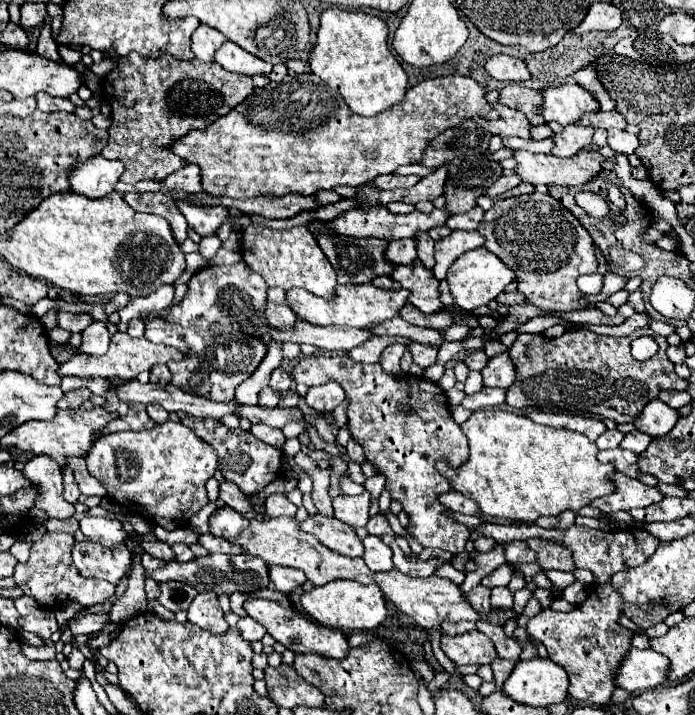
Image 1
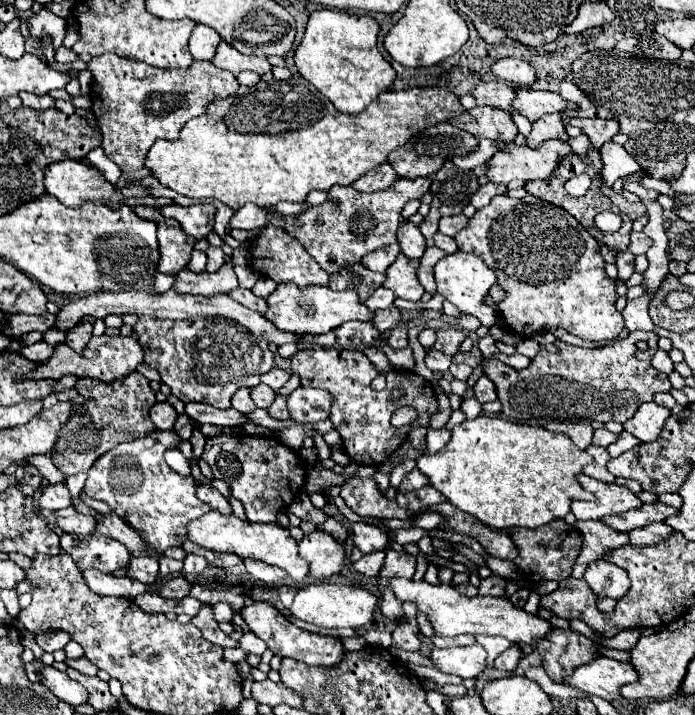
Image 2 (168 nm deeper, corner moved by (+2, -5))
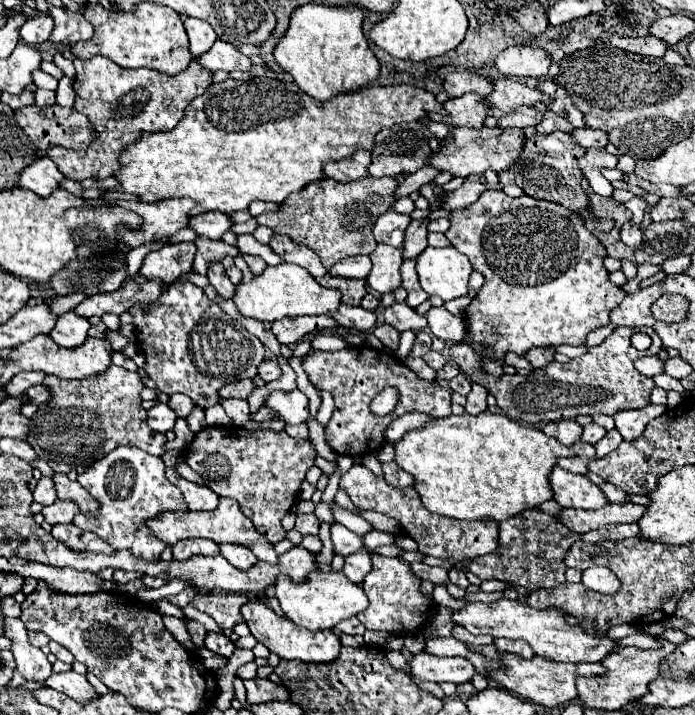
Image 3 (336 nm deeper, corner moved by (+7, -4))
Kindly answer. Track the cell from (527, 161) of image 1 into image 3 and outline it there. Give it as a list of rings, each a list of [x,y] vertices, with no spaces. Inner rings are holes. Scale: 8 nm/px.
[[[453,129],[455,135],[453,143],[441,143],[441,153],[433,153],[431,165],[451,171],[453,175],[469,177],[469,175],[483,175],[487,169],[491,171],[509,171],[513,163],[521,157],[523,145],[525,145],[525,133],[523,129],[481,129],[481,131],[471,131],[471,129]]]

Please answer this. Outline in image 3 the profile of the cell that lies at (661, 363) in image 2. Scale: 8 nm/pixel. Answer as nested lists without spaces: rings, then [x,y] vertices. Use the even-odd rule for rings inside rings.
[[[645,355],[645,357],[637,359],[635,367],[637,367],[637,371],[639,371],[641,375],[655,377],[655,375],[663,373],[663,369],[665,369],[665,361],[663,361],[661,357],[657,357],[657,355]]]

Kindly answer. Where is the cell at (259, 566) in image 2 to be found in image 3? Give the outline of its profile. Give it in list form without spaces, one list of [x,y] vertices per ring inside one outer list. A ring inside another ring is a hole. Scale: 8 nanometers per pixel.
[[[219,545],[221,547],[221,555],[233,565],[233,567],[237,567],[237,569],[251,569],[255,563],[257,563],[257,557],[249,551],[249,549],[245,549],[245,547],[241,547],[241,545]]]

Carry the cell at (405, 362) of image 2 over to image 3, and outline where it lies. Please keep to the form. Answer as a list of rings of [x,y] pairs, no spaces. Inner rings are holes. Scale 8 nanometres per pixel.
[[[379,325],[379,327],[375,327],[373,329],[373,335],[385,345],[385,347],[389,347],[389,349],[399,349],[399,333],[391,327],[391,325]]]

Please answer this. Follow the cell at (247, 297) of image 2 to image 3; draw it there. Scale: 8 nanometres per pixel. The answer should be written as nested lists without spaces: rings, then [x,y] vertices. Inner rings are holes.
[[[213,263],[211,267],[209,267],[209,273],[207,273],[207,277],[209,277],[209,283],[217,289],[217,293],[221,295],[221,297],[225,297],[225,299],[233,299],[235,297],[235,285],[231,283],[231,279],[227,277],[227,273],[225,273],[225,269],[221,267],[221,263]]]

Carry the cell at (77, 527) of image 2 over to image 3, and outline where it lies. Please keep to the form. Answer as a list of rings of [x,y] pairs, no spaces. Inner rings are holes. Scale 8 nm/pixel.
[[[57,499],[57,503],[43,507],[41,515],[45,517],[45,521],[49,525],[57,525],[57,523],[73,523],[75,515],[79,513],[79,507],[73,501],[61,501]]]

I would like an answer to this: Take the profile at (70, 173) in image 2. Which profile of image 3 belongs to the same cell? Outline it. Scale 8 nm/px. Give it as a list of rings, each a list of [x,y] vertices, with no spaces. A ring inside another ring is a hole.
[[[41,157],[21,173],[19,185],[37,193],[39,197],[49,197],[55,189],[59,189],[61,181],[65,181],[65,175],[59,171],[59,167],[49,157]]]

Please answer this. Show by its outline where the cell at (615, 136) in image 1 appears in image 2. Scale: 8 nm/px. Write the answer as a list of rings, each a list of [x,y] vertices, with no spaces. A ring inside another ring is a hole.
[[[616,142],[604,144],[600,154],[602,154],[602,170],[598,174],[606,186],[612,186],[618,178],[624,178],[624,176],[630,176],[630,174],[642,170],[638,166],[638,162],[634,158],[630,158],[628,152]]]

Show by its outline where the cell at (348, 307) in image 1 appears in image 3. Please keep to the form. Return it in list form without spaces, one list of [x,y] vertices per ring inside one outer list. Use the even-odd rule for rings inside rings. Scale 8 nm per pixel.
[[[281,263],[277,267],[267,267],[263,275],[253,277],[251,283],[239,283],[233,301],[241,315],[259,319],[263,323],[273,323],[283,317],[335,313],[341,305],[341,291],[321,287],[303,267]]]

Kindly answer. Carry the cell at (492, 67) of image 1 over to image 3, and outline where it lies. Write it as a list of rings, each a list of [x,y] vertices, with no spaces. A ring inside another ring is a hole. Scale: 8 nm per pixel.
[[[509,47],[505,49],[495,67],[507,77],[545,77],[551,61],[539,47]]]

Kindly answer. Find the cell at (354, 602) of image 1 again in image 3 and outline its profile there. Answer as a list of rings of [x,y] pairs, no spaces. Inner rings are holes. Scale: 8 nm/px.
[[[315,571],[303,585],[293,585],[291,579],[285,579],[285,575],[281,575],[281,579],[277,579],[275,591],[287,619],[309,631],[333,629],[343,619],[355,617],[365,611],[369,603],[361,585],[351,583],[341,571]]]

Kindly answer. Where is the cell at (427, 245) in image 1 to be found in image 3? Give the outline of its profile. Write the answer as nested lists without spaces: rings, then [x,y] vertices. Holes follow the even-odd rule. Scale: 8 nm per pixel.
[[[387,211],[381,215],[373,227],[373,235],[377,243],[391,245],[391,247],[403,247],[405,239],[405,229],[411,223],[409,215],[401,215],[395,211]]]

